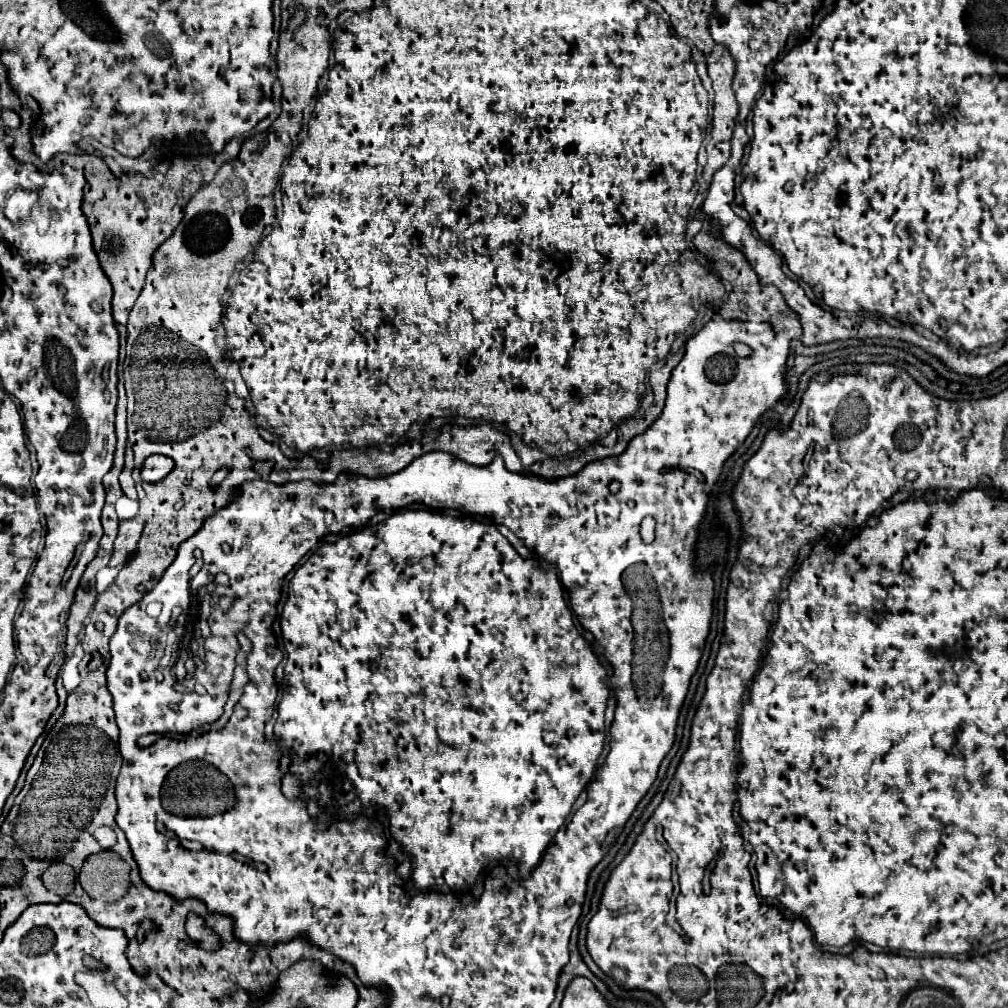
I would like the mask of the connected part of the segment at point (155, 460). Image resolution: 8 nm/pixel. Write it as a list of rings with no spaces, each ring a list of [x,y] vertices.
[[[151,455],[151,457],[147,457],[145,463],[143,463],[141,477],[143,477],[143,481],[147,481],[147,483],[157,483],[157,481],[161,481],[165,475],[171,473],[173,465],[175,465],[173,459],[165,457],[165,455]]]

